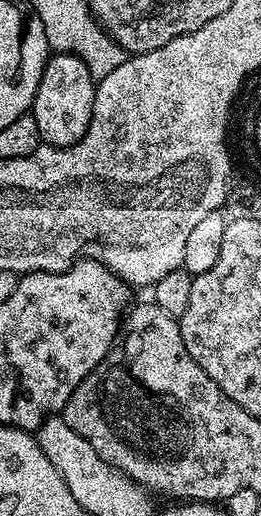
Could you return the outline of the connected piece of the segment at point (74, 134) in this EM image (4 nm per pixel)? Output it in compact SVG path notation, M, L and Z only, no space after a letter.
M54 53L45 63L31 107L35 124L39 124L42 143L46 146L74 146L91 124L96 91L95 79L81 58L74 54Z

